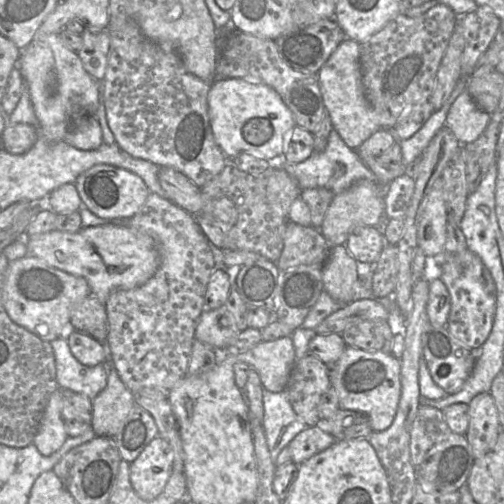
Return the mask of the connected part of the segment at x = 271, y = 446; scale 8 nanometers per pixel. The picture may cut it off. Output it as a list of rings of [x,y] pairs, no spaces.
[[[263,388],[262,402],[262,426],[270,458],[275,464],[280,451],[307,426],[293,410],[285,391],[270,392]]]

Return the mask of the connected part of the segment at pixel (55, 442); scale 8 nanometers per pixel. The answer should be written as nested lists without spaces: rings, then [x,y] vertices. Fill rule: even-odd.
[[[56,387],[51,393],[32,441],[44,456],[57,451],[68,437],[61,415],[62,390]]]

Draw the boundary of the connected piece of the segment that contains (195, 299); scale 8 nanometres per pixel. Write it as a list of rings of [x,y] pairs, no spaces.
[[[152,192],[133,217],[114,218],[110,224],[150,234],[158,245],[159,267],[144,285],[114,291],[107,298],[109,360],[131,392],[154,388],[167,395],[188,374],[195,328],[204,311],[207,283],[217,268],[216,257],[195,216]]]

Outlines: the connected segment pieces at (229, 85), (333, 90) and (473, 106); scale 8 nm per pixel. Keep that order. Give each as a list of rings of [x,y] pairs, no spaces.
[[[241,78],[214,80],[208,93],[208,115],[214,140],[229,160],[241,153],[249,153],[272,163],[281,161],[287,137],[296,125],[293,113],[273,88],[261,82],[247,82]]]
[[[345,39],[318,72],[323,103],[331,118],[332,127],[352,150],[357,150],[372,134],[382,129],[380,115],[364,93],[359,48],[359,43]]]
[[[463,92],[452,103],[445,124],[460,144],[468,144],[485,131],[490,120],[491,114],[482,110],[468,92]]]

